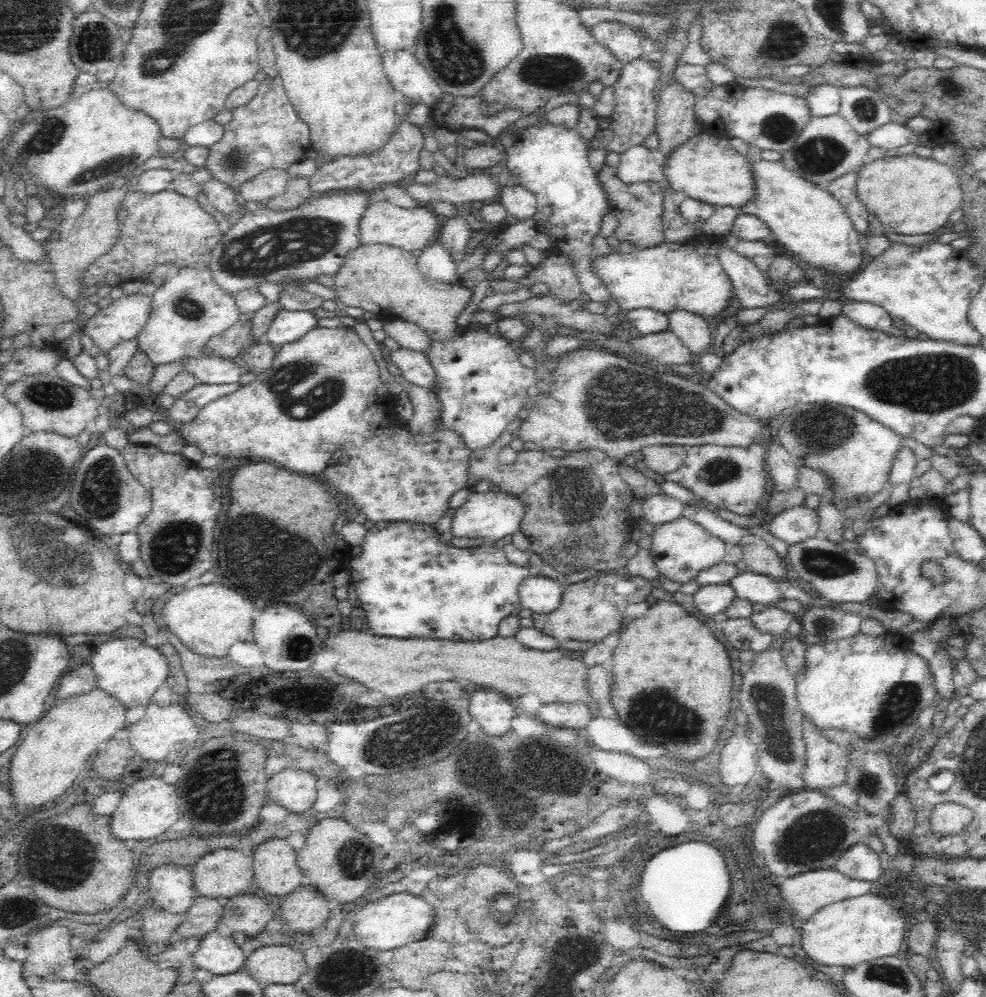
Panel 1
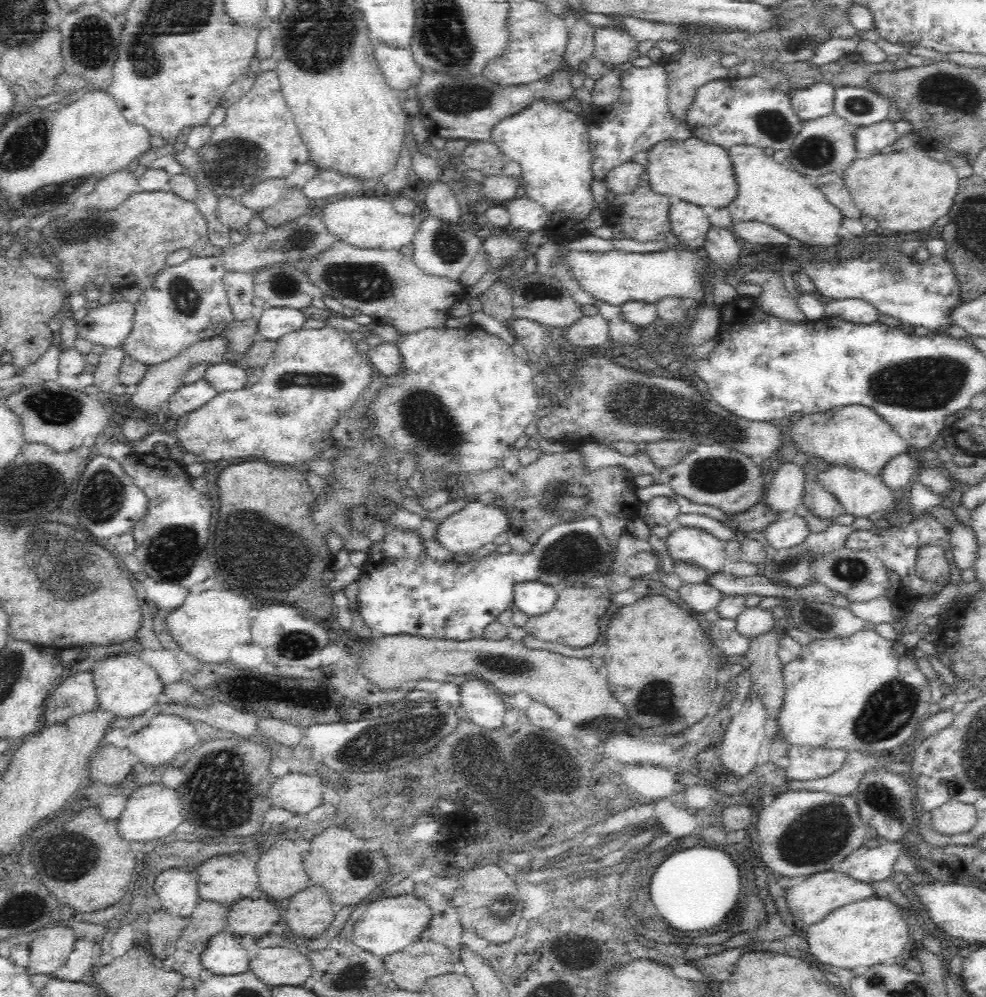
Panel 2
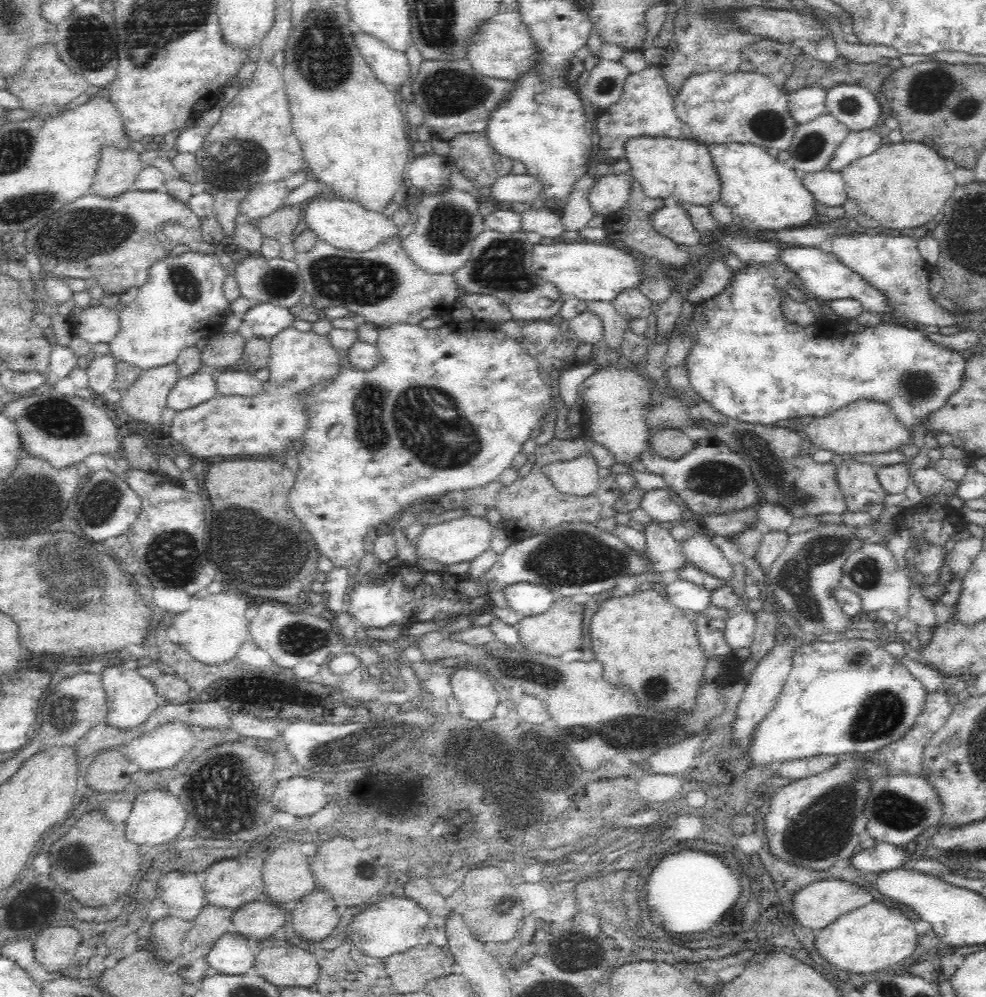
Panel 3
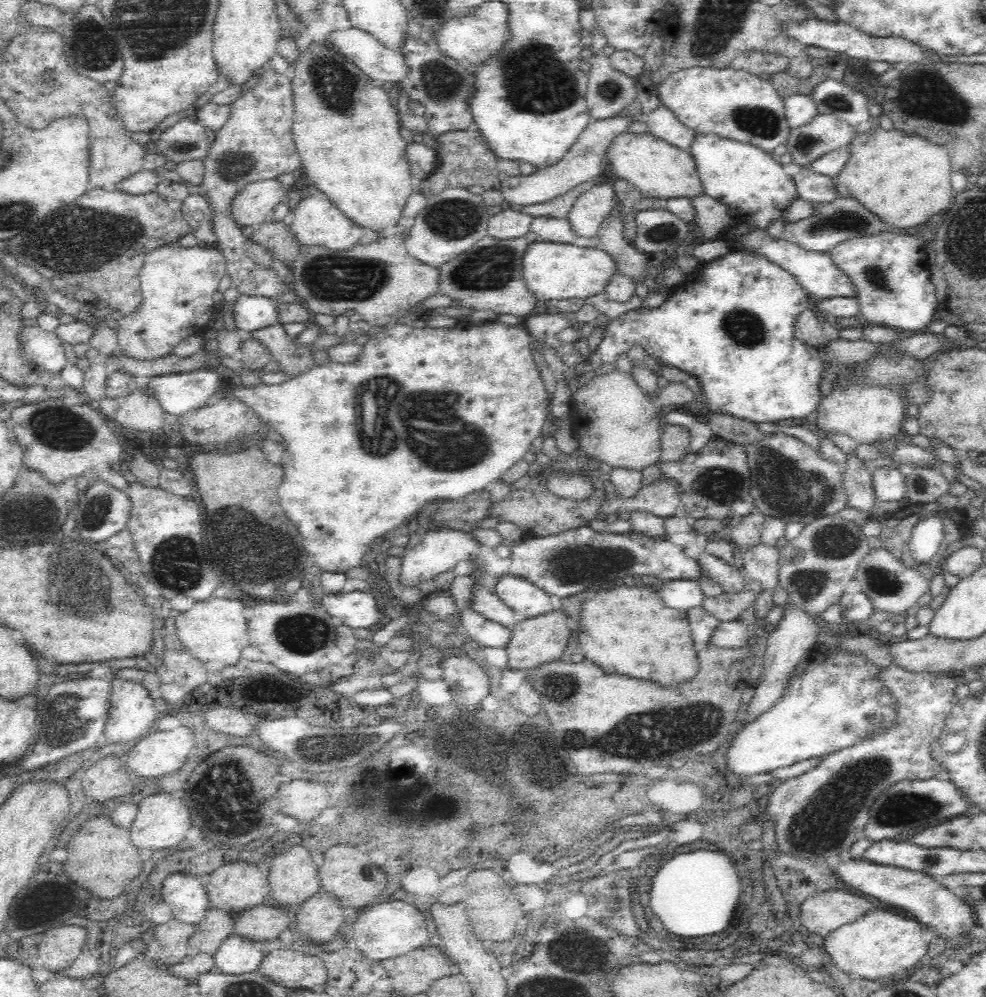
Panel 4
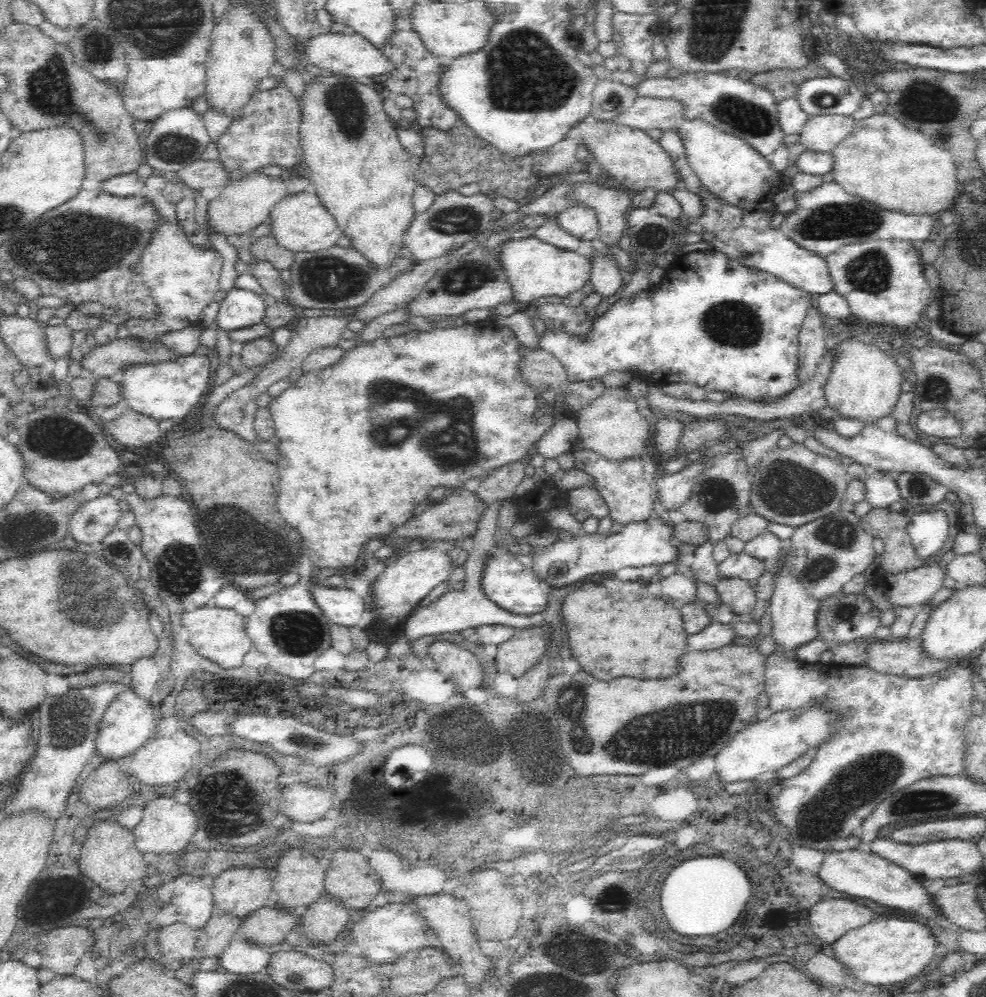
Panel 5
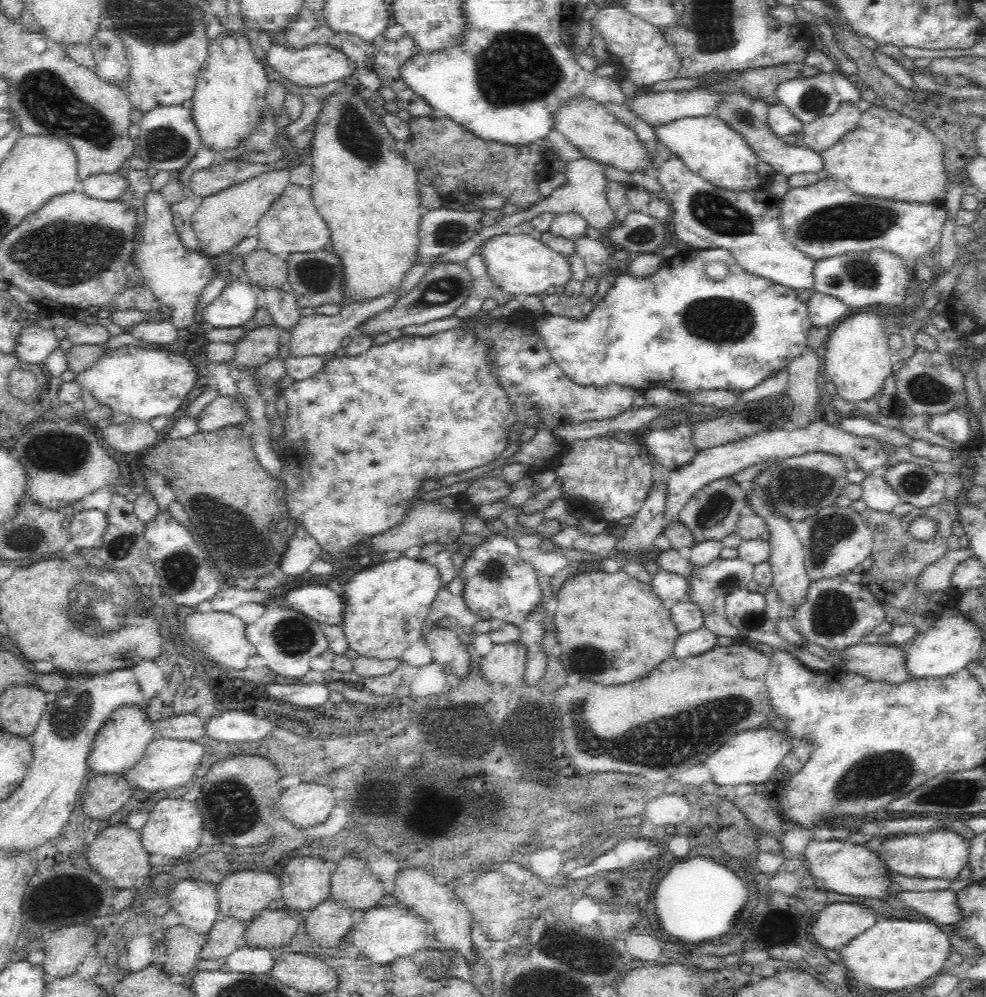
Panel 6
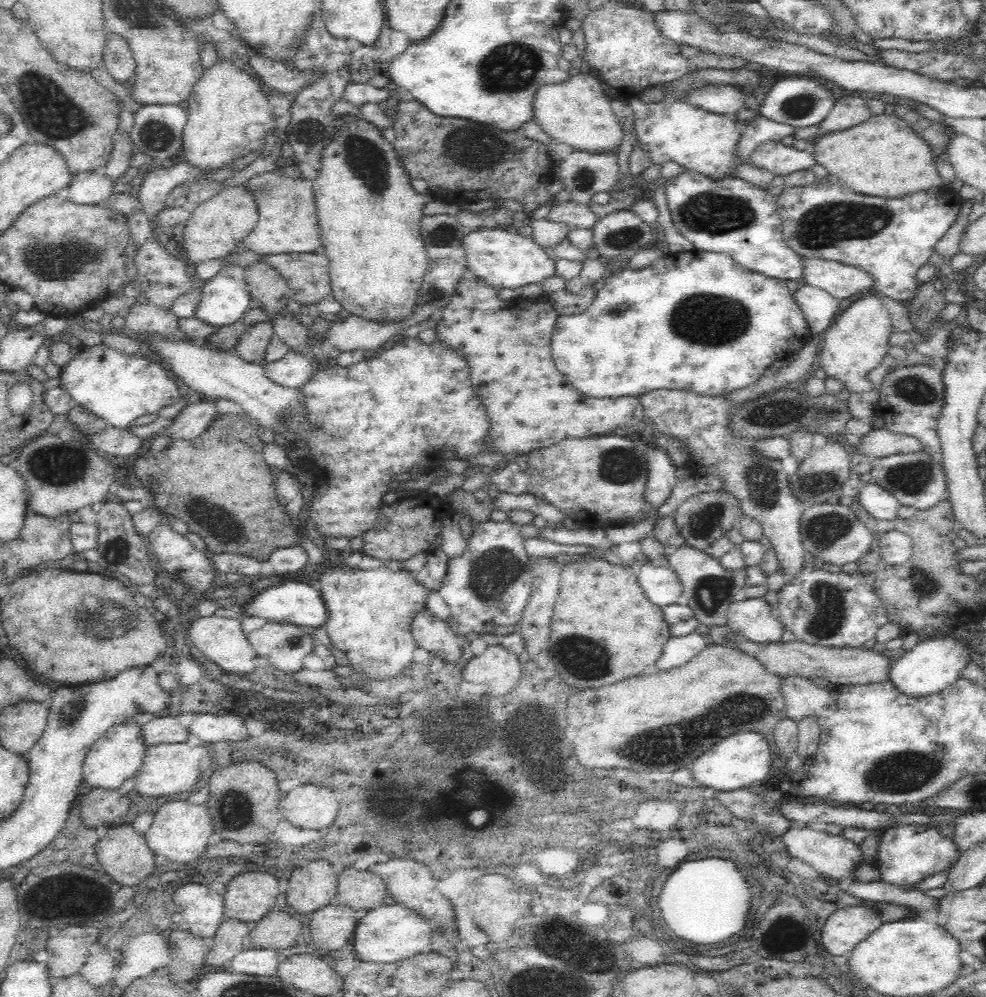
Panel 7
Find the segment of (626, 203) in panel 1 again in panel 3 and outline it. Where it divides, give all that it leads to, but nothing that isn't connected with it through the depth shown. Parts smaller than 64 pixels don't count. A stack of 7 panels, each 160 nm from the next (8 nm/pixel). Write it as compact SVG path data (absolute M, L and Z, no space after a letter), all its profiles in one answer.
M634 181L630 188L628 200L616 212L605 216L608 235L602 244L613 245L620 249L627 249L639 256L650 259L664 266L681 268L690 262L690 254L680 252L672 239L658 233L652 225L652 214L666 206L665 198L650 198L644 192L640 181Z

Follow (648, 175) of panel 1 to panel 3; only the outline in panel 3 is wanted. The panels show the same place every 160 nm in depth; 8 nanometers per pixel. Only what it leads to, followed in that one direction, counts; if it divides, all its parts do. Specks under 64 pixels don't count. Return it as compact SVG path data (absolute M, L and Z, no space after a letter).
M629 171L618 174L610 172L598 178L587 195L592 216L606 216L624 206L634 181L634 175Z

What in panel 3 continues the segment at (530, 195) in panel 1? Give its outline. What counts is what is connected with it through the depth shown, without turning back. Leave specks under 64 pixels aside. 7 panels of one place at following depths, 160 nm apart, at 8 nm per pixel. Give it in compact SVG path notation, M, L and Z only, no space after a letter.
M546 207L528 208L518 213L521 230L527 232L537 232L542 237L552 237L557 239L565 231L561 223L561 213L555 213Z

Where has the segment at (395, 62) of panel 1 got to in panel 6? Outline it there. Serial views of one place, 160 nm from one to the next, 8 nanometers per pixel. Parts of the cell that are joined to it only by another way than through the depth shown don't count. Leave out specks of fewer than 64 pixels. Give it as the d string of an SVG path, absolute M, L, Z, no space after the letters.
M312 43L310 46L302 46L302 48L273 45L265 55L268 64L278 74L300 87L320 86L330 81L344 80L345 77L354 75L354 72L358 70L358 64L354 60L350 60L341 48L330 43Z

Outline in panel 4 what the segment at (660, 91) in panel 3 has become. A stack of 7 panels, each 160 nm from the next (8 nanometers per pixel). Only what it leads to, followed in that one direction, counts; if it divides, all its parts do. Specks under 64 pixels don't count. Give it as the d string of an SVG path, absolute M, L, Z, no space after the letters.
M650 71L633 77L635 97L615 116L632 123L642 122L646 124L648 134L689 150L697 132L682 124L674 112L664 106L658 84L651 79L652 74Z

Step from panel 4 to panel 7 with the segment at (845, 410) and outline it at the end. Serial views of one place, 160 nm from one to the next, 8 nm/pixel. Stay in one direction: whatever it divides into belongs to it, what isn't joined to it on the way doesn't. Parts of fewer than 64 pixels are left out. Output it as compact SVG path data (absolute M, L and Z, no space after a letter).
M874 294L866 295L844 305L835 322L826 330L822 352L816 359L828 377L836 378L842 390L850 394L863 394L873 390L870 380L870 370L874 370L884 356L889 354L890 336L892 336L892 322L889 311L882 301Z

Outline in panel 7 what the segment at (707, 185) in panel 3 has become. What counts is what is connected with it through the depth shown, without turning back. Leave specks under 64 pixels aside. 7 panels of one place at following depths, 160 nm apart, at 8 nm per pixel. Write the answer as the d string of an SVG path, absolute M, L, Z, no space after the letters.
M578 73L562 84L550 84L540 88L534 100L534 120L553 141L564 142L575 150L590 154L617 154L626 133L612 111L610 101L611 97L604 93L600 81L596 80L592 73Z

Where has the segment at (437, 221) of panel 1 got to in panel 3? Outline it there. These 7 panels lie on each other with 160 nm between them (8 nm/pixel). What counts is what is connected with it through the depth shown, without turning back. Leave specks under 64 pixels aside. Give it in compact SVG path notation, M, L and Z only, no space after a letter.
M340 196L321 197L305 204L302 224L312 229L327 244L356 252L370 251L390 241L390 238L399 238L401 230L394 224L394 220L382 211L370 209L360 201Z

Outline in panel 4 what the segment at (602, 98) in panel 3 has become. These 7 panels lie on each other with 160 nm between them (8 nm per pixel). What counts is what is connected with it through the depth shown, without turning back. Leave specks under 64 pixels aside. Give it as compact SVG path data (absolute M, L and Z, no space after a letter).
M604 54L588 59L586 102L592 120L610 118L635 97L633 77L614 69Z

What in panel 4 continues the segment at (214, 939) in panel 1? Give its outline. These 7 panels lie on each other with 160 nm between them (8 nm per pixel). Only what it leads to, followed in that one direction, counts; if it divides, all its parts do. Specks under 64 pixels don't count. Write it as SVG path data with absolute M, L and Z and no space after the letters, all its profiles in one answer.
M232 932L220 943L213 961L216 970L235 975L257 970L263 956L263 950L256 950L251 939Z

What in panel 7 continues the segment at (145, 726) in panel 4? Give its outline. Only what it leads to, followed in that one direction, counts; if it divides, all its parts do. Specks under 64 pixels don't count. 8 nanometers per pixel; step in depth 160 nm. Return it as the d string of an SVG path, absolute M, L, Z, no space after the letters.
M130 719L122 721L122 724L110 726L87 752L82 768L84 781L92 787L122 789L123 782L132 778L142 766L147 750L146 744L141 722Z

